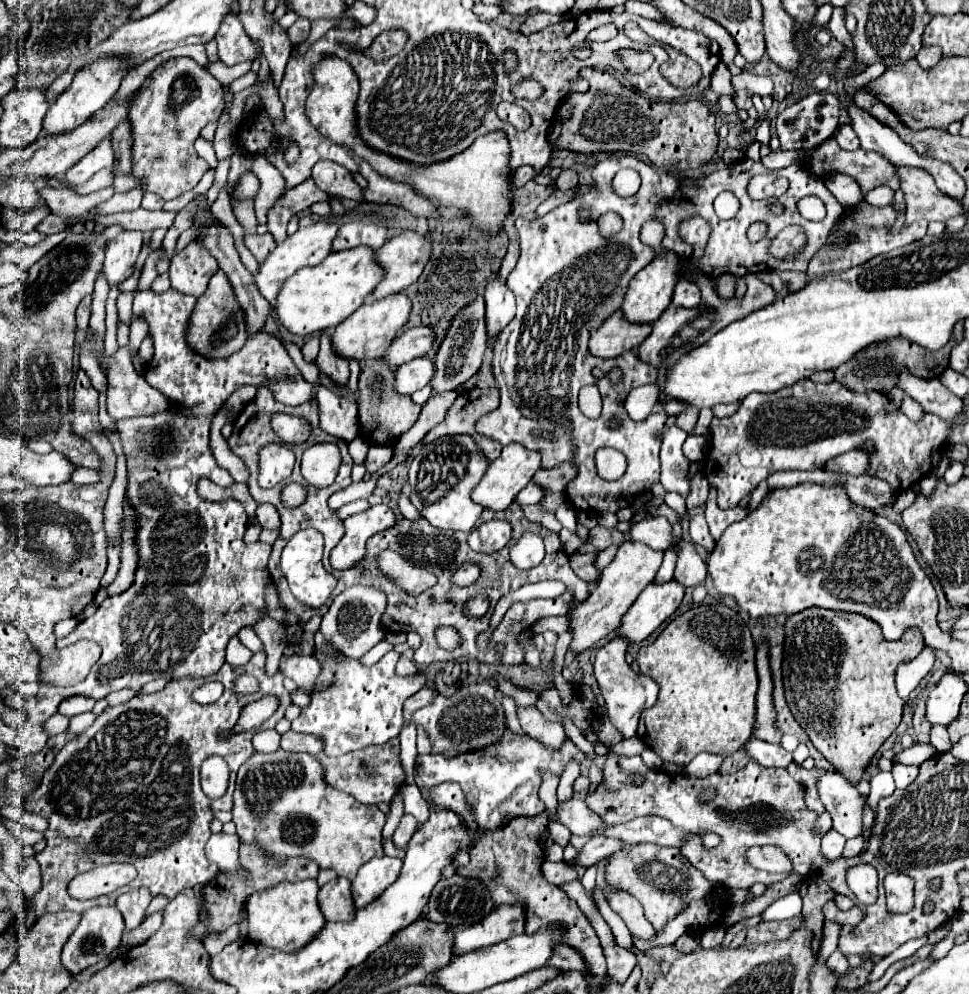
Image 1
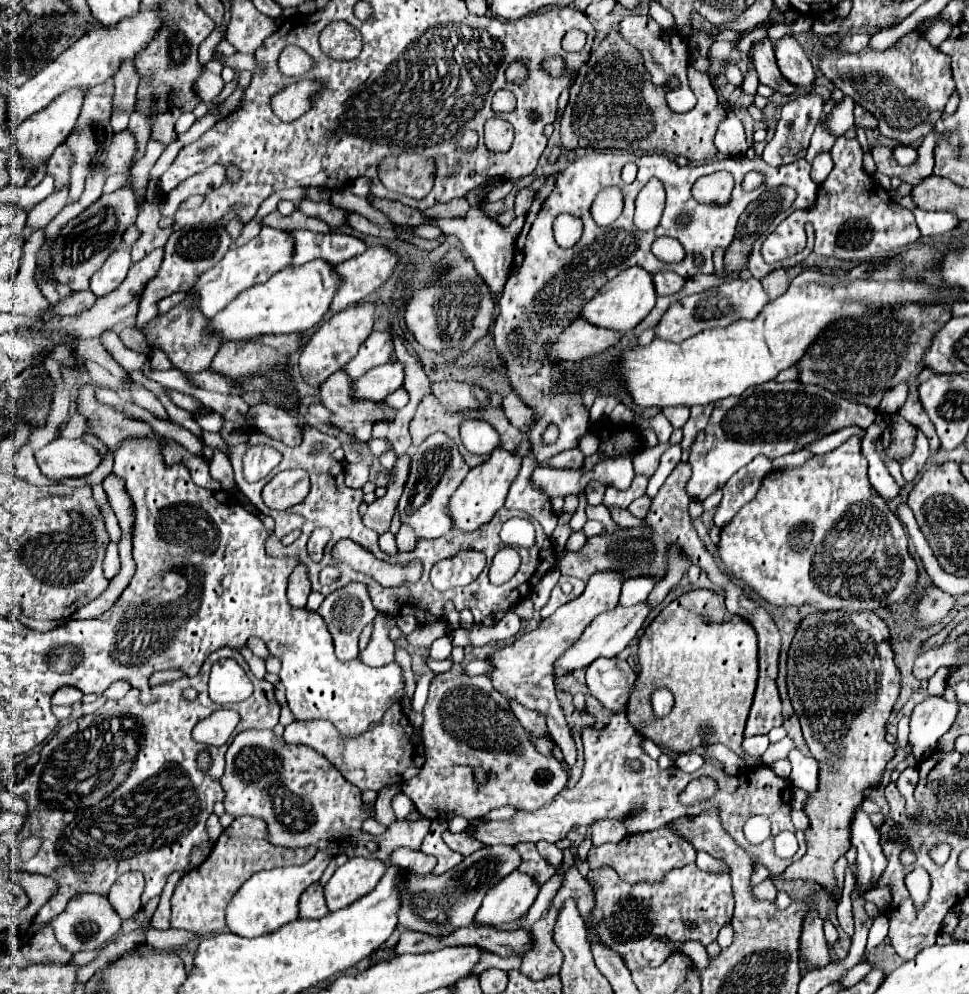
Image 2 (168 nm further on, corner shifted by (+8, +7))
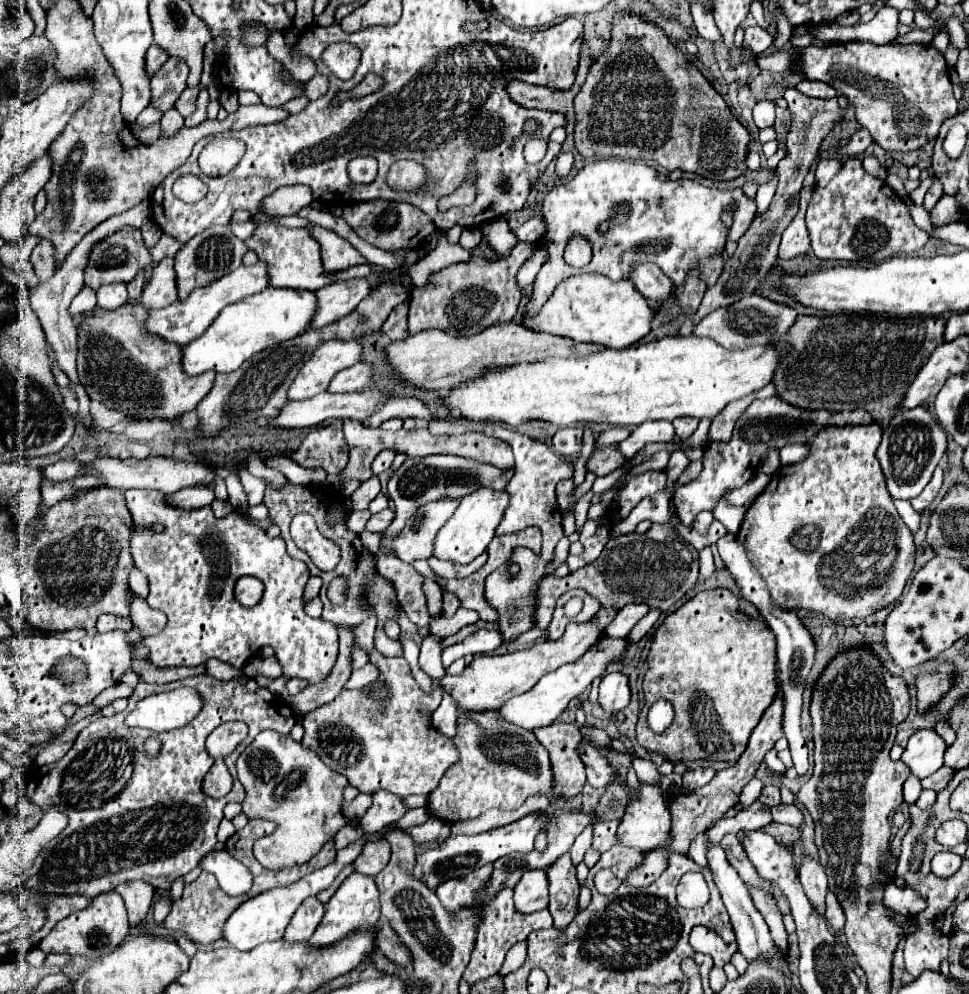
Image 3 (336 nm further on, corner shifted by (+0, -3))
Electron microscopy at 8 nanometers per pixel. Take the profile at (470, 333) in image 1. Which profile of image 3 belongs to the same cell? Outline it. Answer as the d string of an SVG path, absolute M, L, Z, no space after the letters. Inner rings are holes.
M518 242L514 252L510 252L510 256L502 256L502 260L472 258L468 264L452 264L440 272L434 272L422 288L412 290L408 314L410 334L440 328L452 336L472 336L490 324L512 320L522 300L516 274L534 250L536 244Z

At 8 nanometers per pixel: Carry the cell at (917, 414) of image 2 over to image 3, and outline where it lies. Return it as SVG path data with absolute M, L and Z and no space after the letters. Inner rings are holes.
M842 314L842 316L800 316L796 324L786 334L786 348L790 352L782 354L782 362L774 372L772 384L776 386L776 396L806 410L856 410L862 408L872 414L872 418L886 428L890 418L900 412L900 400L922 368L924 360L942 344L944 318L890 318L874 314Z

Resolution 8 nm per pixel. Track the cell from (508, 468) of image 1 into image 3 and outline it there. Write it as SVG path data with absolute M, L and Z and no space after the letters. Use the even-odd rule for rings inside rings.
M480 488L460 500L460 506L456 508L454 516L438 530L438 536L434 540L434 552L432 556L438 560L450 560L458 564L470 564L476 556L480 556L490 540L494 538L494 530L502 520L502 514L508 506L508 494Z

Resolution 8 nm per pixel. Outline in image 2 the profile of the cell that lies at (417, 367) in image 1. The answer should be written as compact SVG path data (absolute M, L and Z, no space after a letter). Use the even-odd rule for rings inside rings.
M400 360L372 368L356 380L352 396L358 400L380 402L404 384L404 364Z

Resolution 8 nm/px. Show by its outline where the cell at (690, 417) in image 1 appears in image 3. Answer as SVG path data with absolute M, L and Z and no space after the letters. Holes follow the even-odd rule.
M686 416L686 420L672 420L674 428L676 428L676 436L680 440L686 440L694 434L694 430L698 428L698 420L690 420L690 416Z

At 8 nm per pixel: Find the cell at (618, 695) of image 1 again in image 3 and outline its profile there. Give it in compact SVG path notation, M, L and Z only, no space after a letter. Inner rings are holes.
M622 672L606 674L600 682L600 696L598 704L604 712L616 714L622 708L626 708L630 702L630 688L628 688L628 676Z

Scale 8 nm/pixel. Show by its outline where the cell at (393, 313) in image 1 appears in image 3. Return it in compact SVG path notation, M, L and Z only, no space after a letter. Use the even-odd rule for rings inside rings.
M360 340L324 342L302 366L300 374L288 388L288 400L304 400L324 392L336 372L360 362L360 352Z

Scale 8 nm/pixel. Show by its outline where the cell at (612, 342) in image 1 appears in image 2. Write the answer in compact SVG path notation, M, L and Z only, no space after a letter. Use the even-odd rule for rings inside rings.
M578 318L562 332L558 342L554 344L552 356L556 360L570 362L586 360L618 344L620 338L622 334L618 334L616 330L602 330L600 326L590 326L586 318Z

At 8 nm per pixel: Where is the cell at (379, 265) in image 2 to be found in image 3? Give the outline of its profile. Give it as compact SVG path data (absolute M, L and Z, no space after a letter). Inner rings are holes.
M346 280L346 282L334 282L326 288L320 288L316 292L318 296L318 312L314 314L314 320L310 328L322 328L330 322L336 322L338 318L354 312L360 300L364 300L370 294L372 286L368 280Z

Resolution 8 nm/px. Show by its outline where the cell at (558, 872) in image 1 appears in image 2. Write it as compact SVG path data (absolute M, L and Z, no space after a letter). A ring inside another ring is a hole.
M538 842L536 846L538 846L538 852L540 852L542 856L546 856L546 858L548 858L548 862L552 862L556 868L562 864L562 852L560 852L554 844L548 844L548 842Z

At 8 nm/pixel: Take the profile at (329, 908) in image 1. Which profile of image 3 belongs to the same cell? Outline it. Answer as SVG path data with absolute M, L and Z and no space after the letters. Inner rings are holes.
M316 896L306 898L294 914L294 920L290 920L290 928L286 928L286 942L308 942L314 934L314 928L320 924L322 916L324 904Z

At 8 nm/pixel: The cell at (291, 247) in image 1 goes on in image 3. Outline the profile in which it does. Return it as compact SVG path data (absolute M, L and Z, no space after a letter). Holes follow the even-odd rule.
M258 262L254 266L240 266L238 270L230 272L228 276L222 276L214 280L208 286L196 288L186 300L178 300L166 308L160 310L148 310L148 320L144 322L142 330L148 336L158 336L160 340L174 342L178 346L186 346L190 340L198 338L210 324L212 320L222 312L224 306L242 300L244 296L256 294L268 286L268 274L266 274L266 264Z

